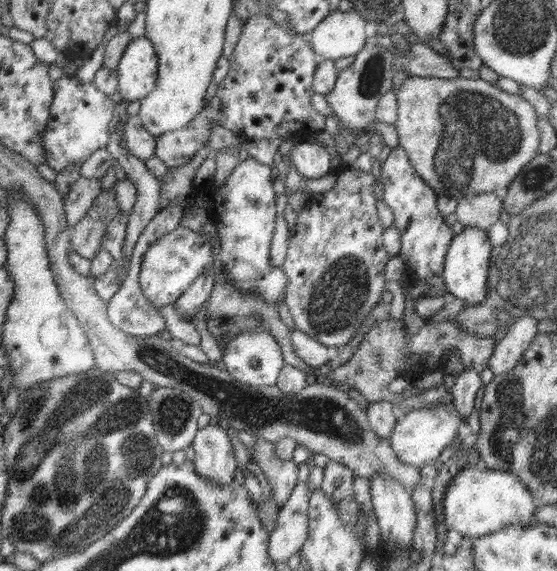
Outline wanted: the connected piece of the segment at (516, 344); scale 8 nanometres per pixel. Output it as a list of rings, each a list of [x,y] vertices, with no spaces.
[[[524,316],[515,322],[502,337],[500,343],[495,345],[488,361],[490,370],[495,375],[512,370],[532,343],[534,336],[539,334],[540,320],[536,320],[532,316]]]

